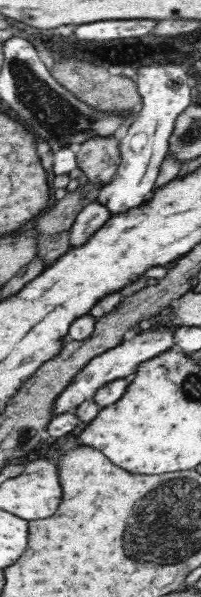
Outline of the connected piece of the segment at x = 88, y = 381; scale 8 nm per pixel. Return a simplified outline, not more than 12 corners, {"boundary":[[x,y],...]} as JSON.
{"boundary":[[147,327],[92,358],[53,402],[51,418],[93,401],[141,362],[175,344]]}

